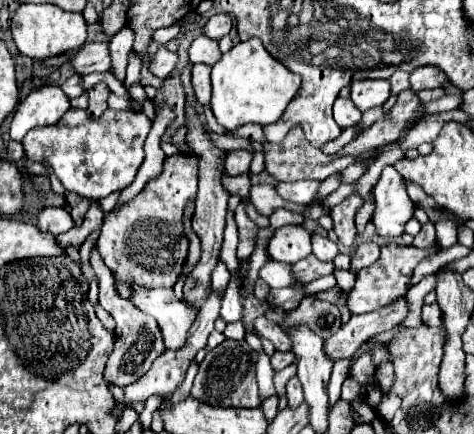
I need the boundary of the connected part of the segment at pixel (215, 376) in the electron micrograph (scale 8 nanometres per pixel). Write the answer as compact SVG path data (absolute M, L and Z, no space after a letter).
M226 339L218 347L206 353L200 363L198 375L194 379L192 397L198 401L206 401L206 405L222 405L222 407L260 407L260 393L256 381L256 363L258 351L252 351L246 341Z

